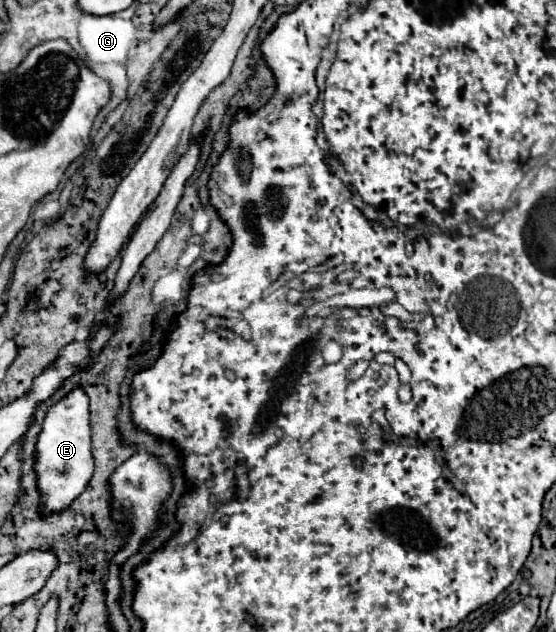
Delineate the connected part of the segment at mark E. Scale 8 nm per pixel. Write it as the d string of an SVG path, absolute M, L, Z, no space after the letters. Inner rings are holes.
M82 385L74 387L60 401L56 401L42 423L34 451L36 487L40 493L40 513L58 515L70 507L70 503L86 489L94 471L94 459L90 451L90 423L88 423L88 395Z

